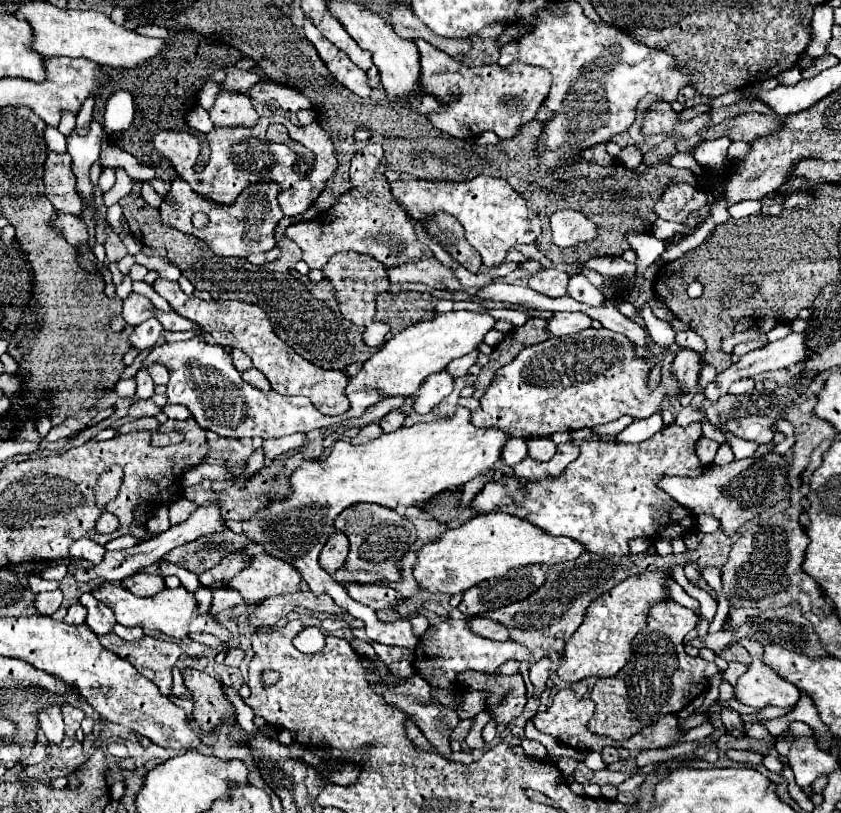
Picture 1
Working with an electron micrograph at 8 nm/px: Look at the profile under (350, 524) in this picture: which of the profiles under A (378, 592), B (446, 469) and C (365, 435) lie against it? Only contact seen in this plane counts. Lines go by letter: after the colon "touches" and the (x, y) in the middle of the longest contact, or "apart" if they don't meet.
A: touches (365, 583)
B: touches (366, 502)
C: apart

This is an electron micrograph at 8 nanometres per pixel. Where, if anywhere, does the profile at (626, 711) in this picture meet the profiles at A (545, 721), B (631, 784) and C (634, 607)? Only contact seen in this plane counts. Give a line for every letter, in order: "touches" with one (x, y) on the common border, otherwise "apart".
A: touches (593, 732)
B: apart
C: touches (634, 637)

